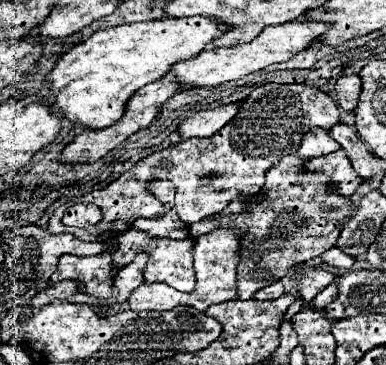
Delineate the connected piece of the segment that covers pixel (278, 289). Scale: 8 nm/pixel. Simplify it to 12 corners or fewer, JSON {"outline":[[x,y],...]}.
{"outline":[[281,281],[263,287],[255,299],[279,299],[283,293]]}

